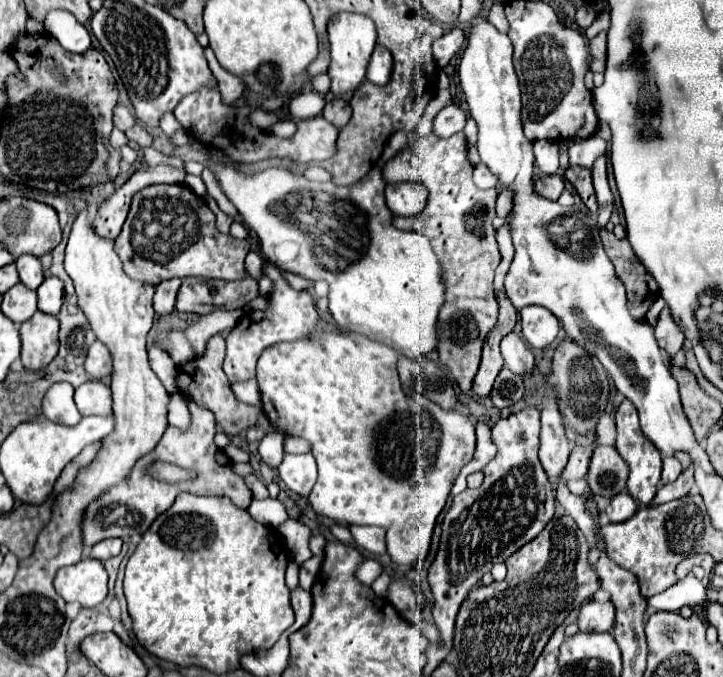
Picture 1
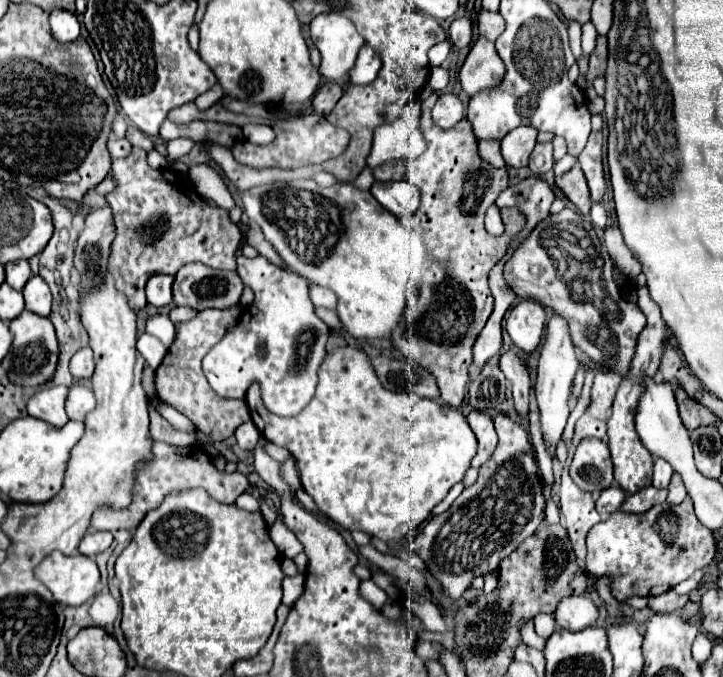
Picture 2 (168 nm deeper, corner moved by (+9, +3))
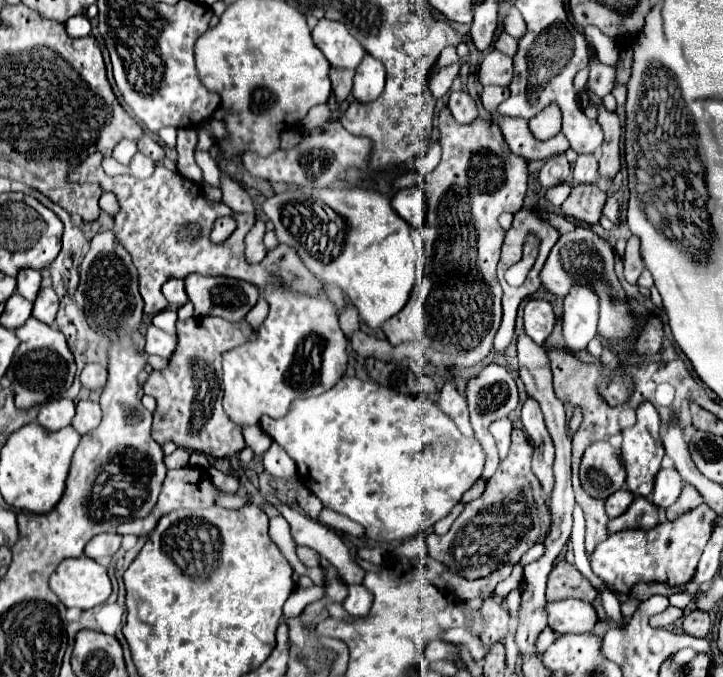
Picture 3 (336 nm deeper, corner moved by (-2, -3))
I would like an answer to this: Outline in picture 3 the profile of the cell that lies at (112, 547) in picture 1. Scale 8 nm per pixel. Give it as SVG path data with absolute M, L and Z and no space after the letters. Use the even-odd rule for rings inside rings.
M115 532L97 534L85 546L85 556L93 558L97 562L107 562L119 548L121 548L121 536L119 534L115 534Z

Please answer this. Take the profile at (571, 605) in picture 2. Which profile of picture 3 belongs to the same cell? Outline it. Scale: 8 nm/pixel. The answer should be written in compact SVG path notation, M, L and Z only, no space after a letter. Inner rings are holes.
M583 600L549 602L547 612L549 612L549 626L557 634L593 632L595 624L599 622L595 608Z

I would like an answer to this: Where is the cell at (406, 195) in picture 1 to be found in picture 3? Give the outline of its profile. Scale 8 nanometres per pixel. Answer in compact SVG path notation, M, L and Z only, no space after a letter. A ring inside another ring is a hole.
M419 186L403 188L391 198L393 210L411 226L421 228L425 222L425 194Z

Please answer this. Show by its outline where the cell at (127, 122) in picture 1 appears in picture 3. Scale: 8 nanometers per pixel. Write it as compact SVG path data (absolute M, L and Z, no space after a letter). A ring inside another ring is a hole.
M121 140L115 146L115 150L113 150L113 158L117 158L123 164L127 164L135 156L135 152L137 152L137 142L133 142L133 140Z

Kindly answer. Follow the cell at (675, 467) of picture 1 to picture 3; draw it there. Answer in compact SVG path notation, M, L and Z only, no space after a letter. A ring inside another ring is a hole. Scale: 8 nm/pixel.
M663 468L655 478L655 488L651 494L651 500L661 508L661 520L665 518L665 508L671 506L683 488L683 480L675 468Z

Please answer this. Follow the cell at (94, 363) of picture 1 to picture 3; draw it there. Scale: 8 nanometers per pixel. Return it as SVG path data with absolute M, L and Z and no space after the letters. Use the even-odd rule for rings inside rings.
M87 364L81 372L81 384L89 390L101 390L107 382L107 370L101 364Z

